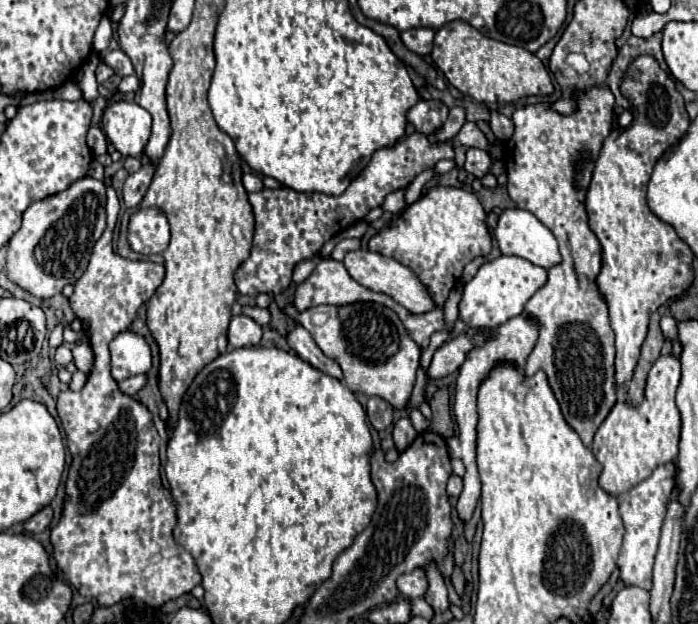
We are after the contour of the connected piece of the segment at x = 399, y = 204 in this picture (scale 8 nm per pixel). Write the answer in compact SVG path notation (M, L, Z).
M398 189L396 193L390 193L388 197L386 197L386 201L384 201L384 205L382 205L382 209L384 211L388 211L388 213L400 213L404 207L406 207L406 199L404 199L404 193L406 193L406 189Z

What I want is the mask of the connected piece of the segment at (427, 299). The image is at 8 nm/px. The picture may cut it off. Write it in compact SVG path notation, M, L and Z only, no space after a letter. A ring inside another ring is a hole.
M366 249L348 251L344 257L344 267L348 269L350 277L354 281L358 281L362 287L390 295L394 301L398 301L402 307L406 307L412 315L424 315L424 313L436 309L436 301L432 301L432 293L430 293L428 285L424 285L414 271L410 271L406 265L398 263L392 257L384 257L380 253L372 253Z

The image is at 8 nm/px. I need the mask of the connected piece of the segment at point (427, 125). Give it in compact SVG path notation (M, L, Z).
M418 101L410 111L408 111L408 121L416 127L416 131L430 135L432 131L436 131L444 119L446 119L448 107L440 101Z

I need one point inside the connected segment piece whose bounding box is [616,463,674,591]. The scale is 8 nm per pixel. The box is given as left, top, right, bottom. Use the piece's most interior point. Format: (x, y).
(642, 509)

